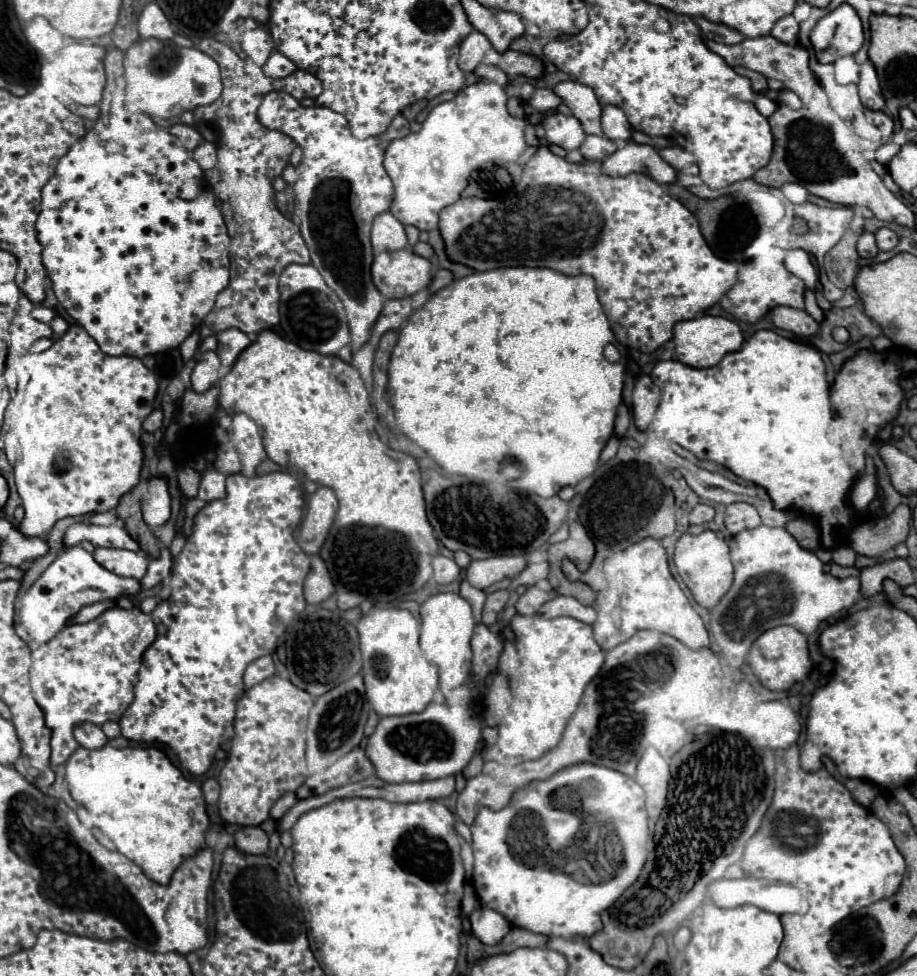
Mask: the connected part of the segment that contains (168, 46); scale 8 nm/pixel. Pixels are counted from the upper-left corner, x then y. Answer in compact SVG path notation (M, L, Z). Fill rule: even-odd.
M139 40L125 54L125 100L139 112L157 118L175 118L221 96L219 64L197 48L183 48L171 40ZM155 60L155 66L153 66Z

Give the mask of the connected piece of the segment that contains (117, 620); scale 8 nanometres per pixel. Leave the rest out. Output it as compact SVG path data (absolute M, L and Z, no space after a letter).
M115 606L105 610L99 618L87 624L71 624L65 626L55 638L47 644L41 644L37 650L31 652L31 692L39 708L45 716L45 726L51 730L51 766L65 764L69 756L79 748L78 742L73 738L73 728L83 722L105 724L107 720L119 720L123 712L133 702L133 688L137 684L137 672L141 664L143 652L153 644L157 636L156 626L151 616L143 614L140 608L126 610Z

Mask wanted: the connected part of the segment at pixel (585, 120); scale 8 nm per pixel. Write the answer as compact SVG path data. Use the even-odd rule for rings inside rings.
M561 82L555 86L555 92L563 98L563 102L571 108L573 116L579 118L585 134L601 136L601 112L603 106L599 104L595 92L579 82Z

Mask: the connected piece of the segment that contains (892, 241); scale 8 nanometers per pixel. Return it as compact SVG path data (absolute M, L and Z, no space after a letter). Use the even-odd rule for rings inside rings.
M879 228L875 232L875 238L877 238L879 250L893 250L897 246L897 242L899 242L895 230L891 230L891 228Z

